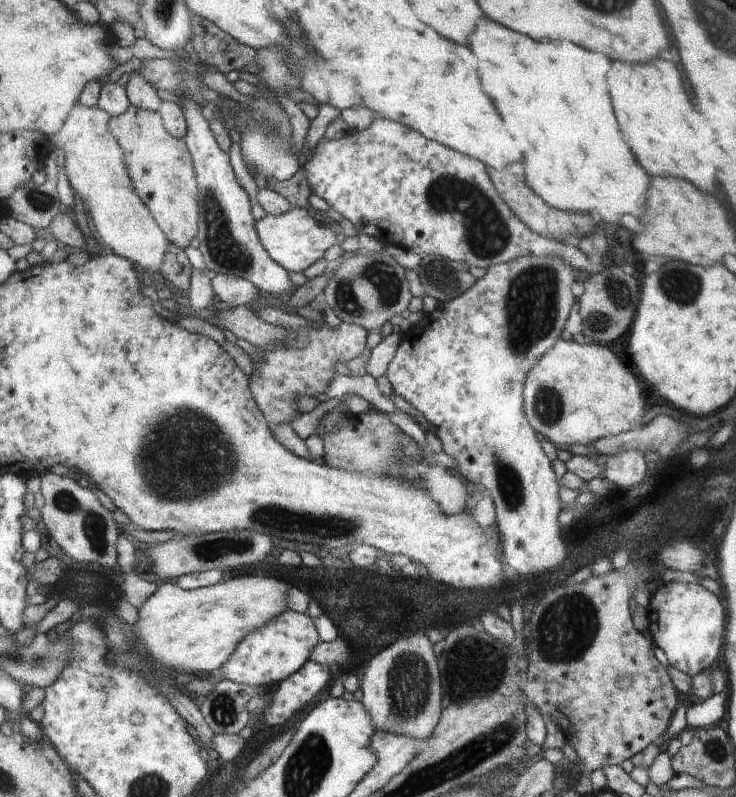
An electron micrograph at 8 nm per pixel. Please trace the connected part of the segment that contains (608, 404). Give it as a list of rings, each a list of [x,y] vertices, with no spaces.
[[[570,337],[556,341],[552,354],[546,354],[544,362],[528,374],[528,390],[524,390],[523,402],[528,402],[528,422],[560,449],[568,449],[572,444],[591,449],[599,438],[625,433],[641,422],[646,406],[636,378],[622,366],[614,352],[597,343],[578,344]]]

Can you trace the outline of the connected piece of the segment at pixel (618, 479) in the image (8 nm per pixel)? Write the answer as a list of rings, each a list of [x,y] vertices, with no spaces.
[[[622,450],[606,455],[604,466],[606,479],[617,489],[627,490],[648,478],[648,466],[638,450]]]

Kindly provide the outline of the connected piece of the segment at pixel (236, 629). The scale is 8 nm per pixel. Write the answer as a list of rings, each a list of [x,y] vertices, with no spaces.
[[[230,574],[224,582],[199,589],[185,589],[180,584],[164,583],[152,598],[139,608],[138,623],[132,625],[139,647],[161,667],[170,671],[192,672],[202,675],[222,669],[231,661],[232,654],[248,634],[254,634],[280,617],[288,609],[288,590],[292,585],[274,577]]]

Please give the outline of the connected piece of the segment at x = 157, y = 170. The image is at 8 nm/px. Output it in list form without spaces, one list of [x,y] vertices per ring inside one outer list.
[[[132,106],[126,114],[113,117],[111,129],[127,155],[131,177],[146,204],[150,207],[159,225],[171,238],[173,244],[184,250],[196,244],[200,232],[200,183],[195,158],[188,148],[186,139],[176,138],[168,130],[158,110]]]

